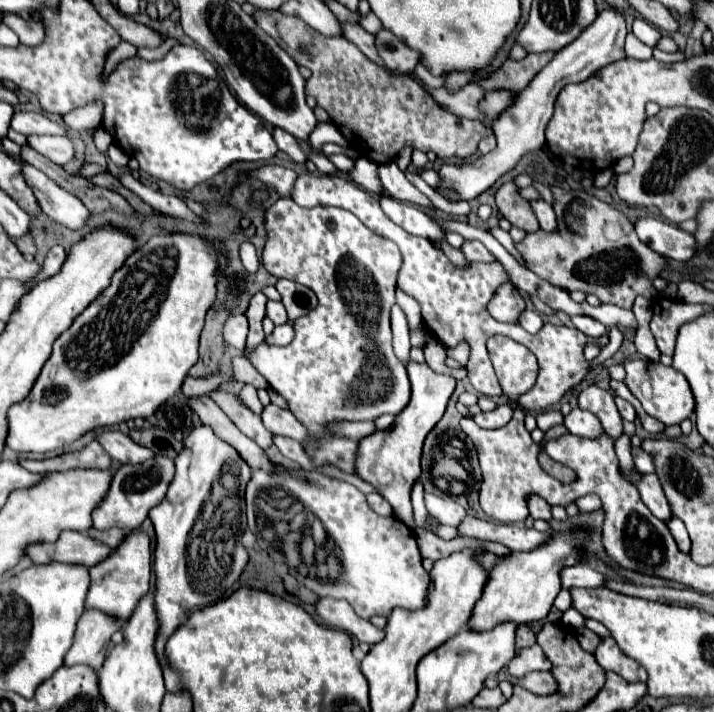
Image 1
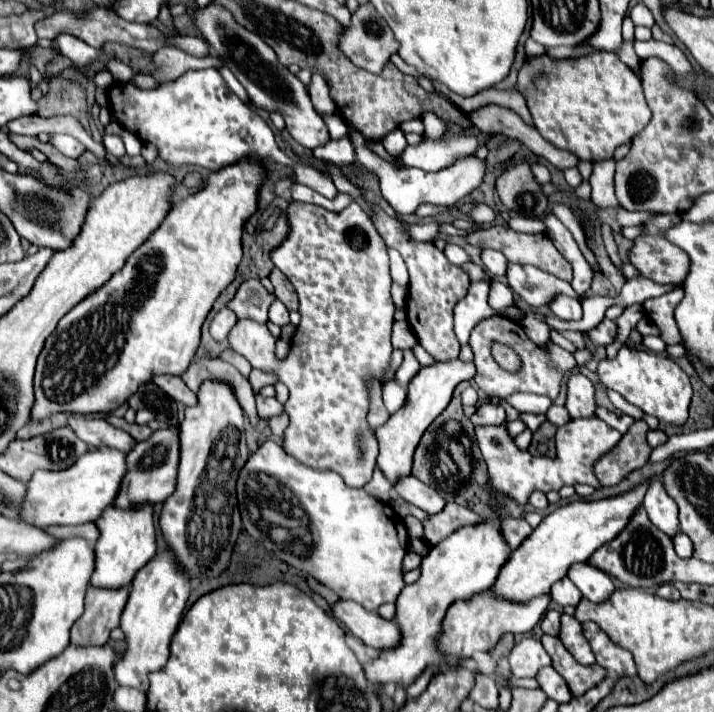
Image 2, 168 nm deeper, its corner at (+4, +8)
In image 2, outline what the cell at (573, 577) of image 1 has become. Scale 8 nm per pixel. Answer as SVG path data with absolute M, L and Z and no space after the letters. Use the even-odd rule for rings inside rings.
M575 563L569 569L569 579L577 585L583 597L589 599L591 603L603 603L615 591L611 577L587 563Z

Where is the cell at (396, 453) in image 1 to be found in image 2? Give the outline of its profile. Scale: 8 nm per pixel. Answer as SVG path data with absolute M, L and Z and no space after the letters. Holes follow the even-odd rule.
M451 359L451 361L433 363L429 367L421 367L419 373L411 379L405 405L397 413L393 413L385 425L381 425L379 429L375 429L375 435L377 435L377 441L379 441L377 465L381 467L381 471L385 473L385 477L391 483L395 483L401 477L405 477L405 475L411 473L413 451L415 451L415 445L419 443L419 437L425 433L427 425L445 409L447 401L451 401L453 389L461 381L469 381L471 377L475 377L475 365L473 365L473 361Z

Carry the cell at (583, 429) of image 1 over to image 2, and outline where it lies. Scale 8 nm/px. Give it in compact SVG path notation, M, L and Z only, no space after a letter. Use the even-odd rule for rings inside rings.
M551 405L549 411L545 413L545 417L547 417L549 423L553 423L553 425L557 425L557 427L565 425L565 423L571 419L569 413L567 413L567 409L565 409L565 407L559 407L559 405Z

